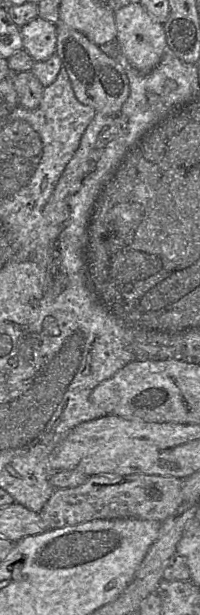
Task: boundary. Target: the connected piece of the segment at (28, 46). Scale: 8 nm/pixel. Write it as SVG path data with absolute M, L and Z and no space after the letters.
M37 16L22 26L20 31L23 49L34 61L45 61L55 54L57 44L56 23Z

